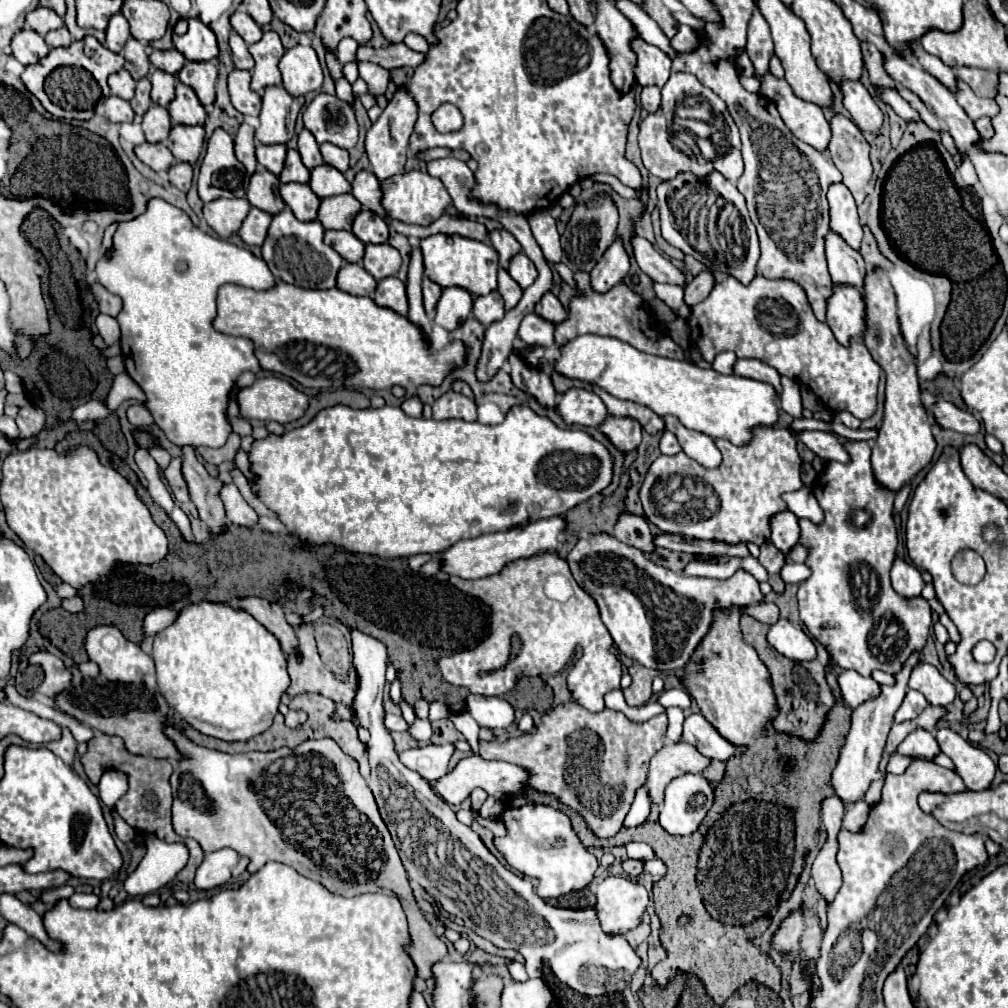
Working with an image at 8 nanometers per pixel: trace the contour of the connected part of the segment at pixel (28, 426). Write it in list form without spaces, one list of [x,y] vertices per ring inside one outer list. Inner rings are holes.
[[[24,406],[16,416],[16,424],[20,428],[20,436],[38,434],[44,428],[44,412],[34,406]]]

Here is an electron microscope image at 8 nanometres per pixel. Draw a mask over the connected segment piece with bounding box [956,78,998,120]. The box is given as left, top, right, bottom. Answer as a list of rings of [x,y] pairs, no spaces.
[[[956,78],[956,100],[972,120],[978,120],[978,118],[984,118],[984,116],[992,118],[998,112],[998,104],[994,100],[976,96],[968,88],[968,84],[964,84],[960,78]]]

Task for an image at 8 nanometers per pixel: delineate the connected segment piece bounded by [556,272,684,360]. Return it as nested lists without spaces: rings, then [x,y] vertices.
[[[576,272],[574,274],[578,286],[582,288],[582,294],[578,294],[572,302],[570,302],[570,314],[568,320],[560,322],[556,326],[556,344],[566,344],[568,340],[580,336],[580,334],[606,334],[610,338],[618,338],[642,352],[650,352],[656,356],[664,356],[664,358],[674,358],[674,360],[682,360],[684,354],[682,350],[672,342],[670,336],[662,336],[658,332],[658,338],[654,338],[648,332],[648,324],[650,324],[650,314],[644,308],[644,302],[640,300],[640,296],[636,296],[632,292],[632,288],[626,282],[616,284],[612,290],[604,292],[604,294],[596,294],[594,290],[590,290],[590,276],[588,272]]]

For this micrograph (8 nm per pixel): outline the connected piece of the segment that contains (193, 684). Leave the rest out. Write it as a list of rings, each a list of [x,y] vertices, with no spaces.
[[[204,600],[182,608],[176,622],[156,634],[152,658],[156,662],[158,688],[164,692],[170,706],[174,706],[194,730],[226,742],[248,740],[264,732],[272,724],[280,696],[290,684],[280,642],[254,616],[232,608],[228,602]]]

